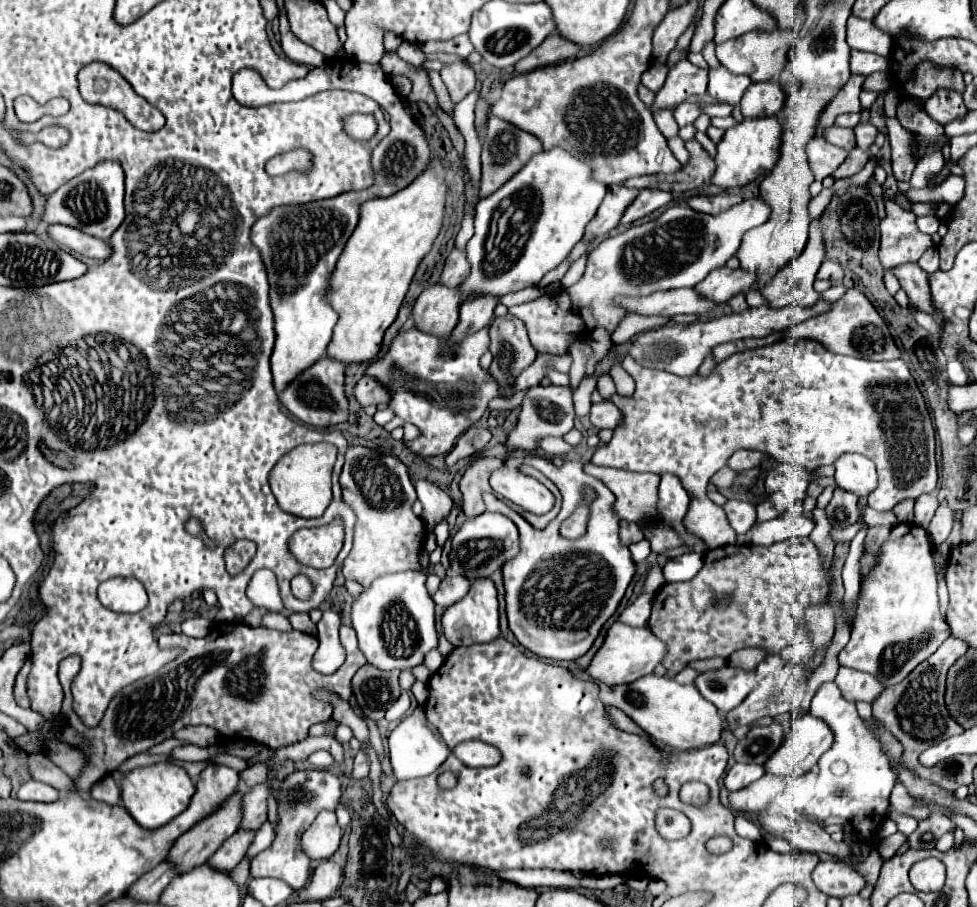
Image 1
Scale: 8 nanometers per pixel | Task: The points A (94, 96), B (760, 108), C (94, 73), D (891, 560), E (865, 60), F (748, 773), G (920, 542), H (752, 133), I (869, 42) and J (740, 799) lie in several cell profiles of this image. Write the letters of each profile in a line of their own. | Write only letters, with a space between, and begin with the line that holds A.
A C
B
D G
E
F
H
I
J

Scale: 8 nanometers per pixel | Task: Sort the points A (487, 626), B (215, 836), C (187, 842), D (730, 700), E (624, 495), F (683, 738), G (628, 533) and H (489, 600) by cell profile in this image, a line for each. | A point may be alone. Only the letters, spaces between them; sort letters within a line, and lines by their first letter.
A H
B C
D
E
F
G

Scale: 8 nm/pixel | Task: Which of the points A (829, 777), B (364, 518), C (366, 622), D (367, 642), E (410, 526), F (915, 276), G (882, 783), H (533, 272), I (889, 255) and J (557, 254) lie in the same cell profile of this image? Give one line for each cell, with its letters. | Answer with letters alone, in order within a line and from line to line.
A G
B E
C D
F
H J
I

